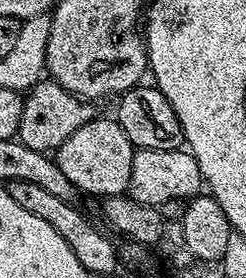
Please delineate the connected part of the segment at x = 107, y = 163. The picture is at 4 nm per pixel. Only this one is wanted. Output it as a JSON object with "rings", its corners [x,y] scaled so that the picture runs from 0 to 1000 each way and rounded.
{"rings":[[[382,417],[378,432],[337,442],[305,486],[289,486],[224,543],[224,576],[240,615],[289,644],[317,698],[366,694],[390,716],[488,709],[533,658],[533,586],[549,525],[516,500],[516,471],[484,457],[455,417]]]}

